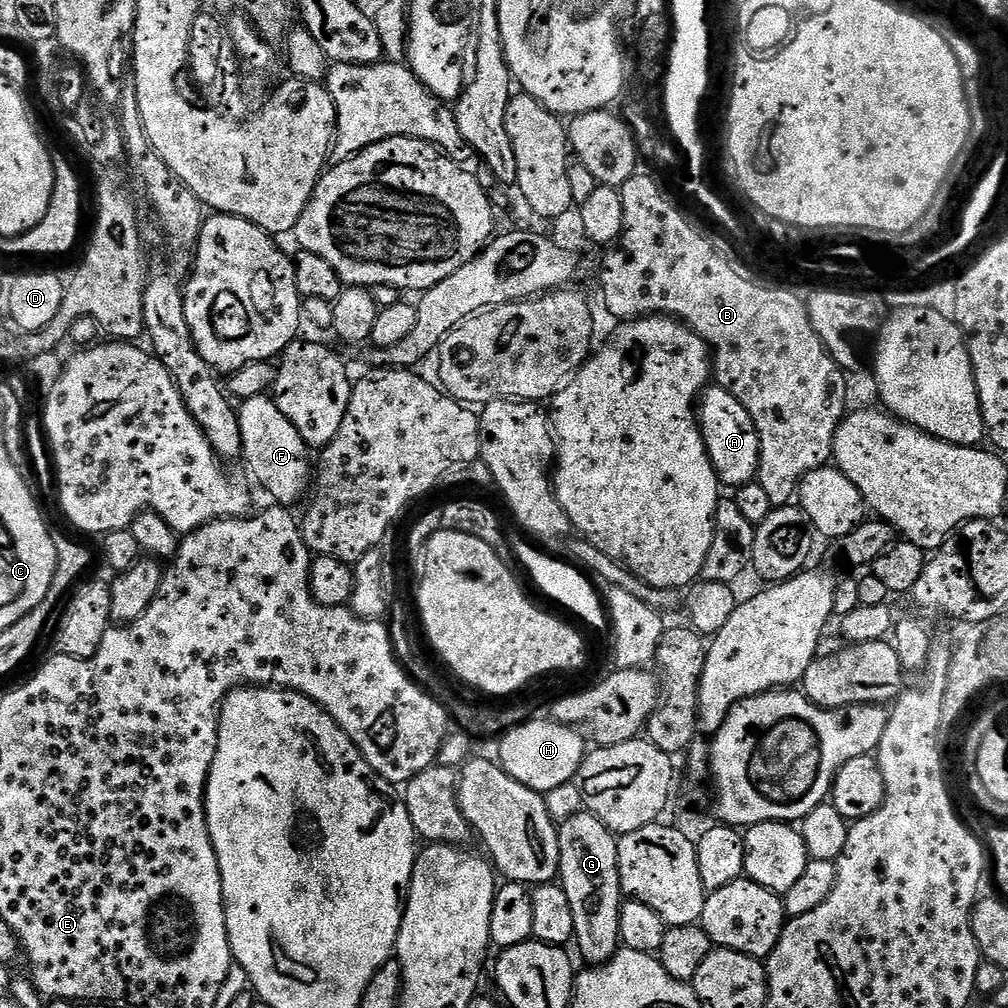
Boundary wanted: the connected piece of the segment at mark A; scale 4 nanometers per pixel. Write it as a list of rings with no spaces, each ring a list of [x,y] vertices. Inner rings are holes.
[[[709,386],[700,394],[696,419],[700,422],[700,433],[721,485],[725,489],[735,490],[753,483],[760,469],[760,439],[758,426],[754,426],[754,418],[750,418],[746,406],[742,406],[730,390]]]

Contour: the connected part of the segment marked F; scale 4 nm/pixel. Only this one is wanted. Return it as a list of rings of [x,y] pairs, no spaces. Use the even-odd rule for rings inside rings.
[[[268,394],[243,401],[239,405],[238,415],[244,447],[242,460],[243,463],[248,463],[253,478],[276,499],[273,501],[277,505],[293,506],[300,499],[303,501],[314,476],[314,460],[313,457],[308,457],[309,446],[302,434],[294,430],[290,418],[278,410],[276,401]]]

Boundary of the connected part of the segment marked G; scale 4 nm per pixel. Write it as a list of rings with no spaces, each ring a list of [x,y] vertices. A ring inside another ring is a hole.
[[[581,810],[570,818],[559,821],[560,875],[558,883],[566,890],[570,910],[574,910],[574,948],[580,951],[585,965],[599,966],[612,959],[621,947],[620,942],[620,871],[618,870],[618,840],[593,812]]]

